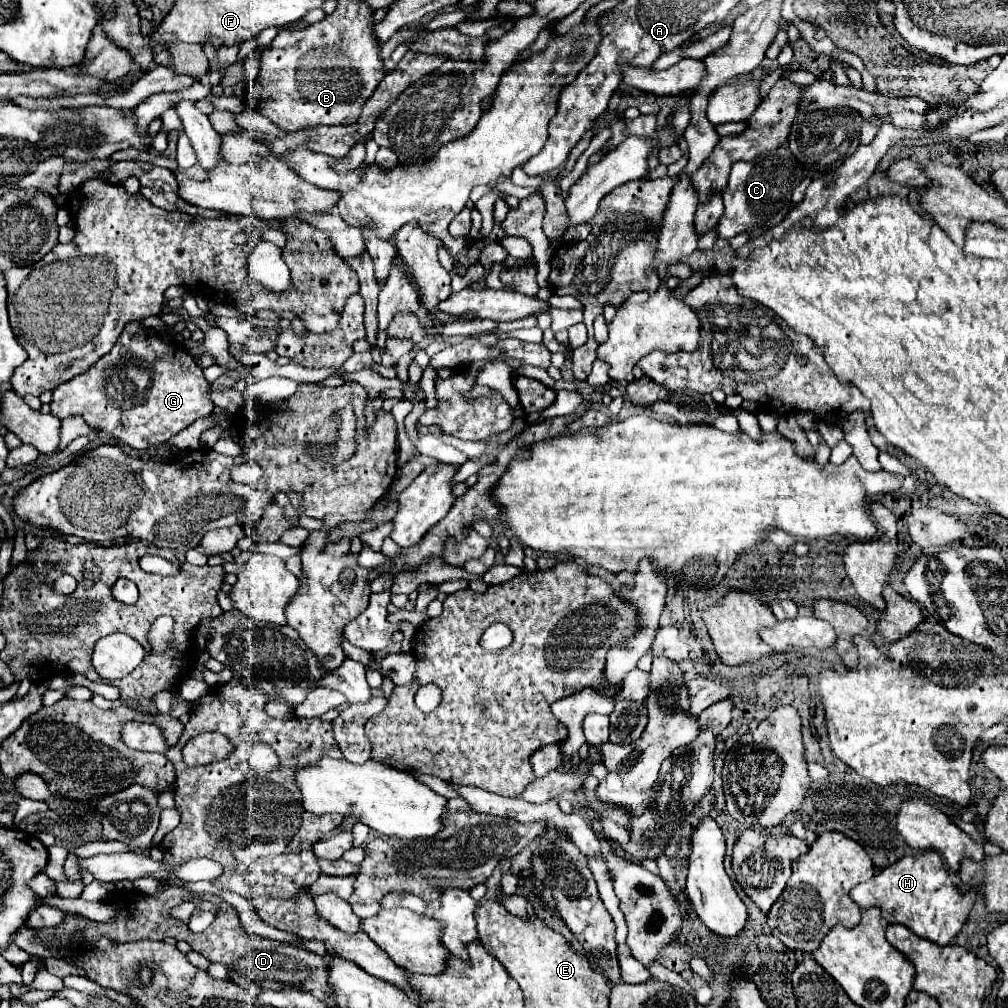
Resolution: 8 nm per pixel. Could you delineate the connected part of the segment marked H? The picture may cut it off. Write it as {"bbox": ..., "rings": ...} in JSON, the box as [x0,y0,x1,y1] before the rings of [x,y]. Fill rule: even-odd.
{"bbox":[849,850,975,946],"rings":[[[935,850],[903,856],[903,860],[883,868],[869,882],[855,886],[849,896],[861,910],[879,906],[887,924],[903,924],[917,936],[939,946],[947,946],[957,936],[975,902],[975,894],[961,894],[951,884],[951,878],[941,864],[941,856]]]}

